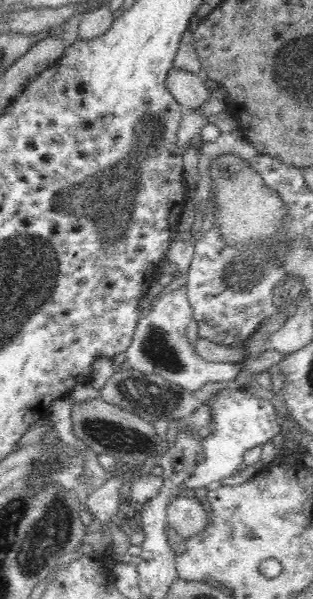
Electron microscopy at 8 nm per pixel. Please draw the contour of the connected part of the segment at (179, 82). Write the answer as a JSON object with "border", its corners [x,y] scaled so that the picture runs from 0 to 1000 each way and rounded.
{"border":[[[546,114],[534,122],[534,149],[585,184],[626,184],[668,169],[668,147],[645,124]]]}

